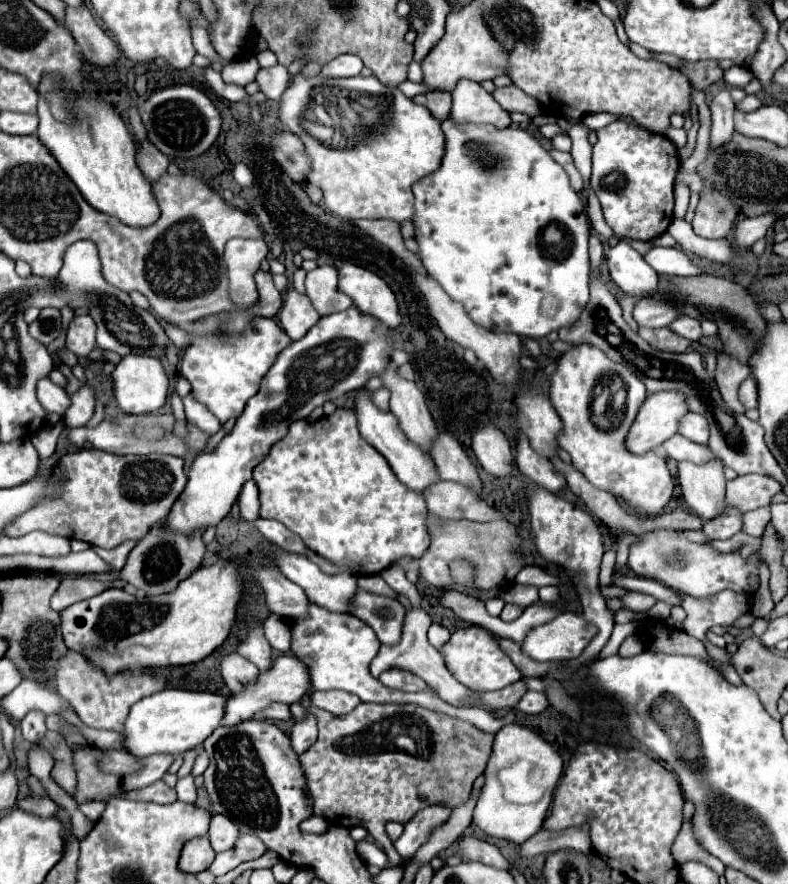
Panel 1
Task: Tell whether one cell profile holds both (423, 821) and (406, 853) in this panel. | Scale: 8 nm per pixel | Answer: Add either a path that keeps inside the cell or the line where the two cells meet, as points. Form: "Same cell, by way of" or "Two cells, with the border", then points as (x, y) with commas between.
Same cell, by way of (416, 843)

